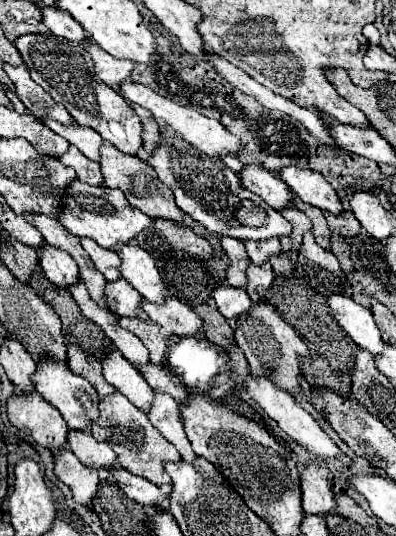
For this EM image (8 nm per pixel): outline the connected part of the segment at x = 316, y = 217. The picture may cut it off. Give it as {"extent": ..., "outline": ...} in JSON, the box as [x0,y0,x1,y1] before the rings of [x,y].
{"extent":[293,197,331,249],"outline":[[[299,197],[293,199],[293,205],[311,219],[311,223],[313,223],[313,231],[311,231],[311,233],[315,235],[315,241],[317,241],[323,249],[329,249],[329,237],[331,237],[331,235],[329,235],[329,229],[327,229],[327,221],[325,221],[323,211],[317,209],[317,207],[311,207],[311,205],[307,205],[307,203],[303,203]]]}

